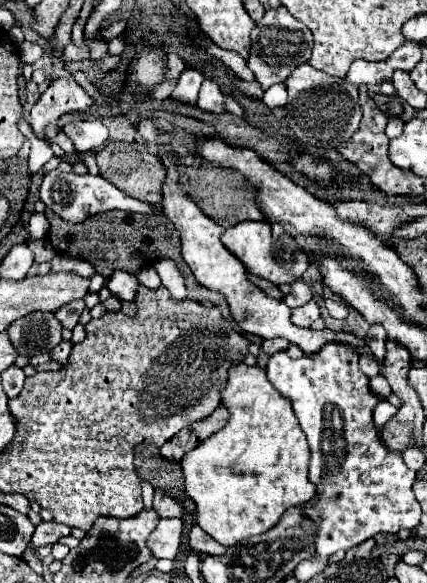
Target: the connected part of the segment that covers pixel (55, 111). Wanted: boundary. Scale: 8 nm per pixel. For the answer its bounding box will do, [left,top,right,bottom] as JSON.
[29,74,93,138]

